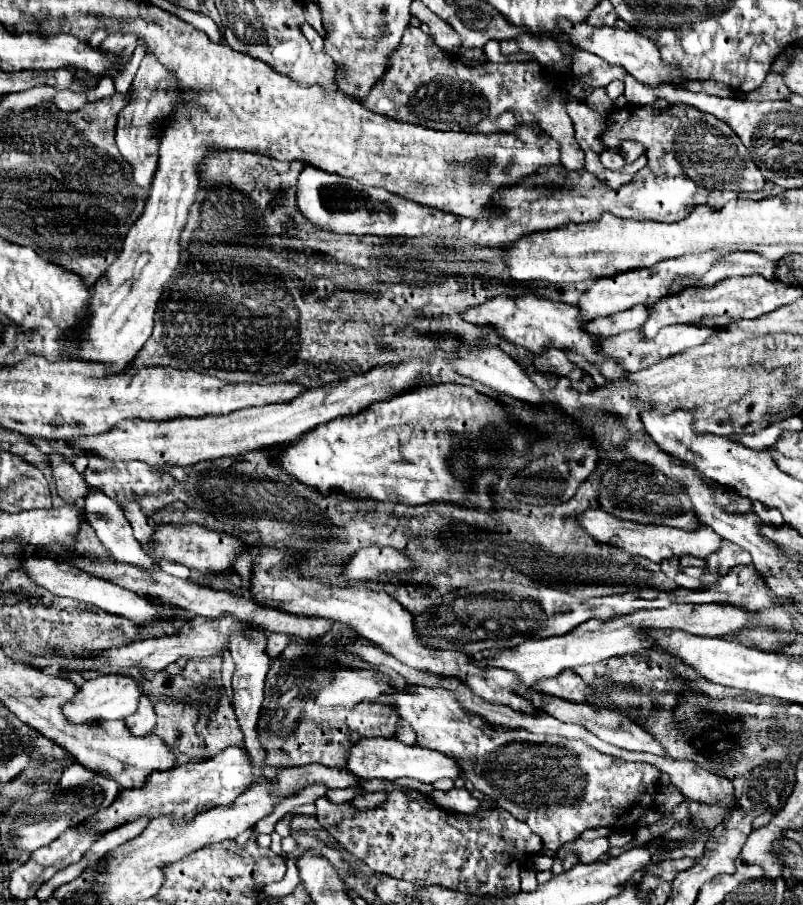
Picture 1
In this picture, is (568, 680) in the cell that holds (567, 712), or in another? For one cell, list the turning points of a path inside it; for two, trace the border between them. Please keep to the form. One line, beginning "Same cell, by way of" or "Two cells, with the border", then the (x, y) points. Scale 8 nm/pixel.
Two cells, with the border (534, 688), (534, 690), (537, 690), (542, 694), (554, 695), (555, 697), (565, 699), (565, 701), (572, 701), (573, 703), (586, 702)

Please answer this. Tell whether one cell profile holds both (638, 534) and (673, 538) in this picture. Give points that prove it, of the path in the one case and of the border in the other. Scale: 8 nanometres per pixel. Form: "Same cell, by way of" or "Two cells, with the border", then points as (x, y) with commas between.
Same cell, by way of (655, 537)

